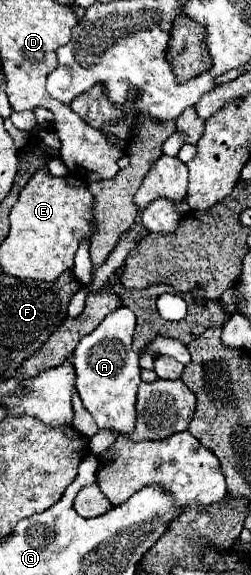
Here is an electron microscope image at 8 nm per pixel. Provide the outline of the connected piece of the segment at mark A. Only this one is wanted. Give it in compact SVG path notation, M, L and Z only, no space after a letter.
M122 306L108 314L108 318L104 318L92 334L84 336L74 350L72 362L78 374L76 390L100 430L128 434L136 426L136 390L142 380L138 354L132 350L134 326L134 312Z

